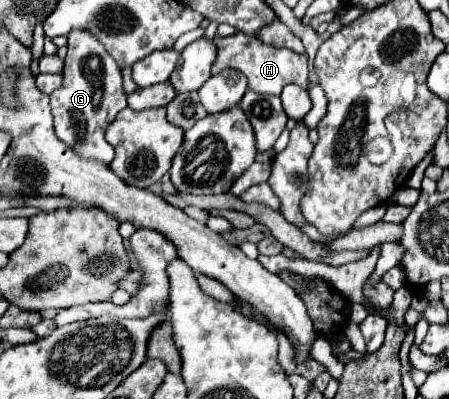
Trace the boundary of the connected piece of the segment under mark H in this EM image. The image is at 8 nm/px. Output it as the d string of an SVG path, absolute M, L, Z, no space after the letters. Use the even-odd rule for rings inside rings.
M237 33L231 37L215 35L215 45L219 53L213 65L213 75L221 73L223 69L237 69L249 79L249 89L257 93L267 93L267 95L281 95L281 89L289 83L295 83L303 89L309 87L307 55L299 55L289 49L277 49L273 45L265 45L255 35L245 35L245 33Z

